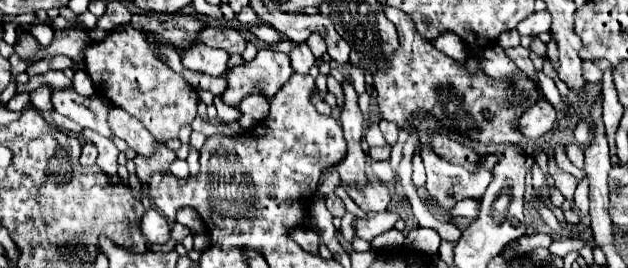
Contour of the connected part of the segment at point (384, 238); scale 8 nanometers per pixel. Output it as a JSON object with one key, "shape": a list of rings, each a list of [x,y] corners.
{"shape":[[[389,229],[389,231],[377,235],[377,237],[371,241],[373,249],[377,249],[377,251],[389,249],[389,247],[401,247],[403,243],[405,243],[405,233],[399,231],[399,229]]]}

